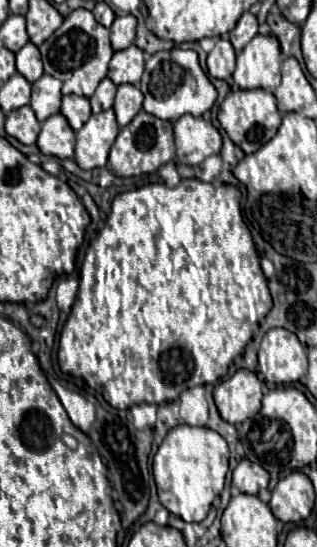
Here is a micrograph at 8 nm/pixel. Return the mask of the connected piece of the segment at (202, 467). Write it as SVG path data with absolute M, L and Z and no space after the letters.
M186 424L168 432L152 464L160 504L184 522L202 522L206 518L214 498L224 488L228 471L229 448L224 444L224 438L210 428L192 428Z

